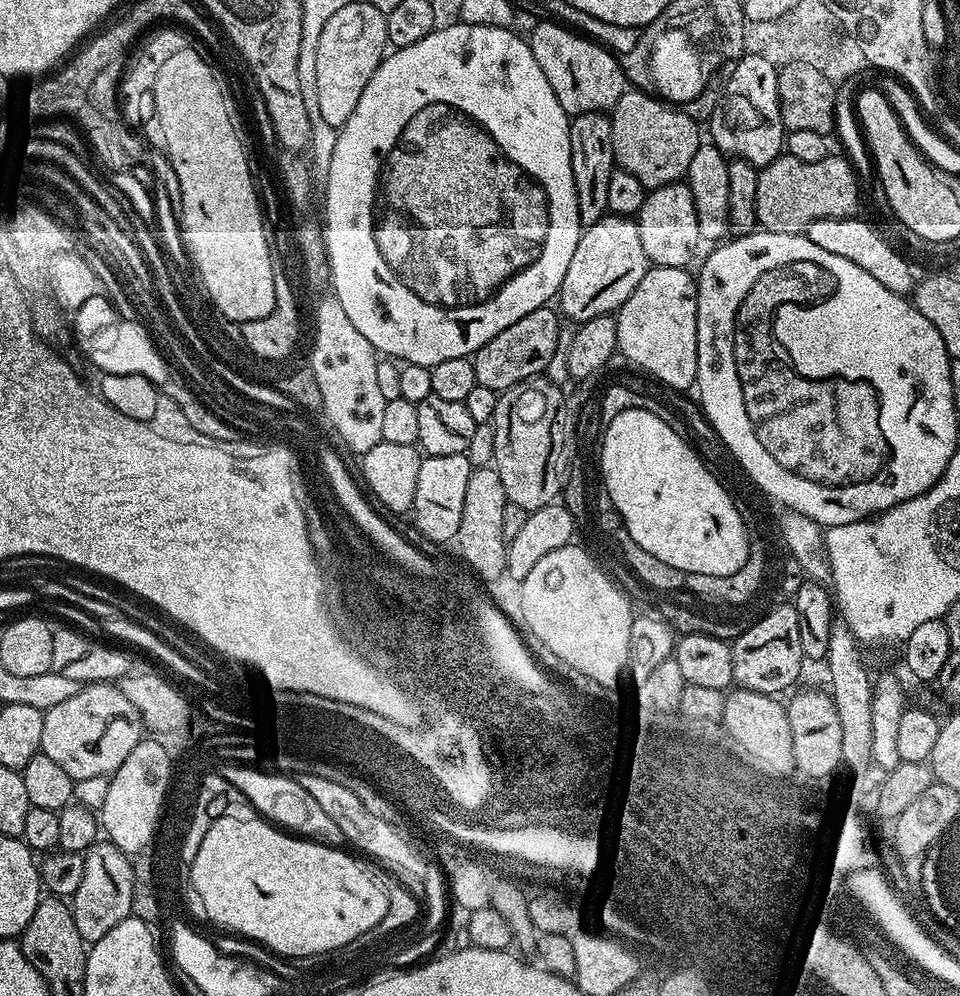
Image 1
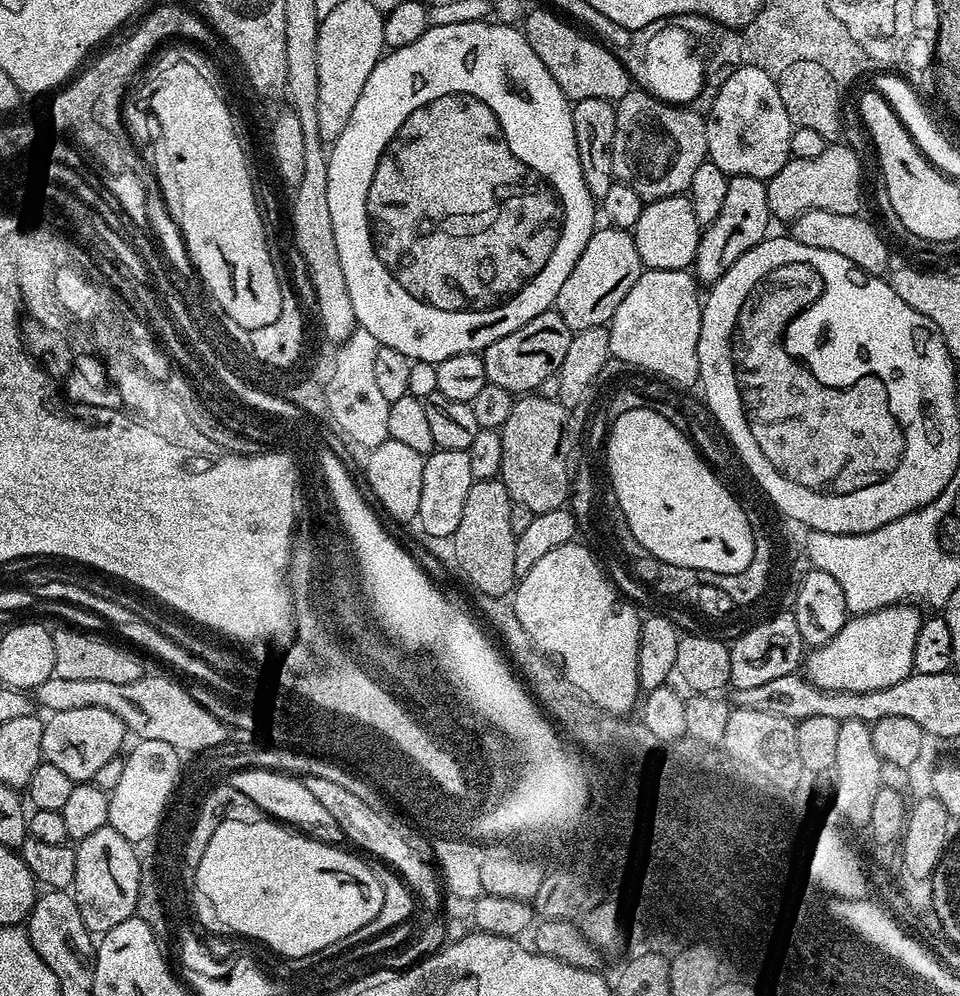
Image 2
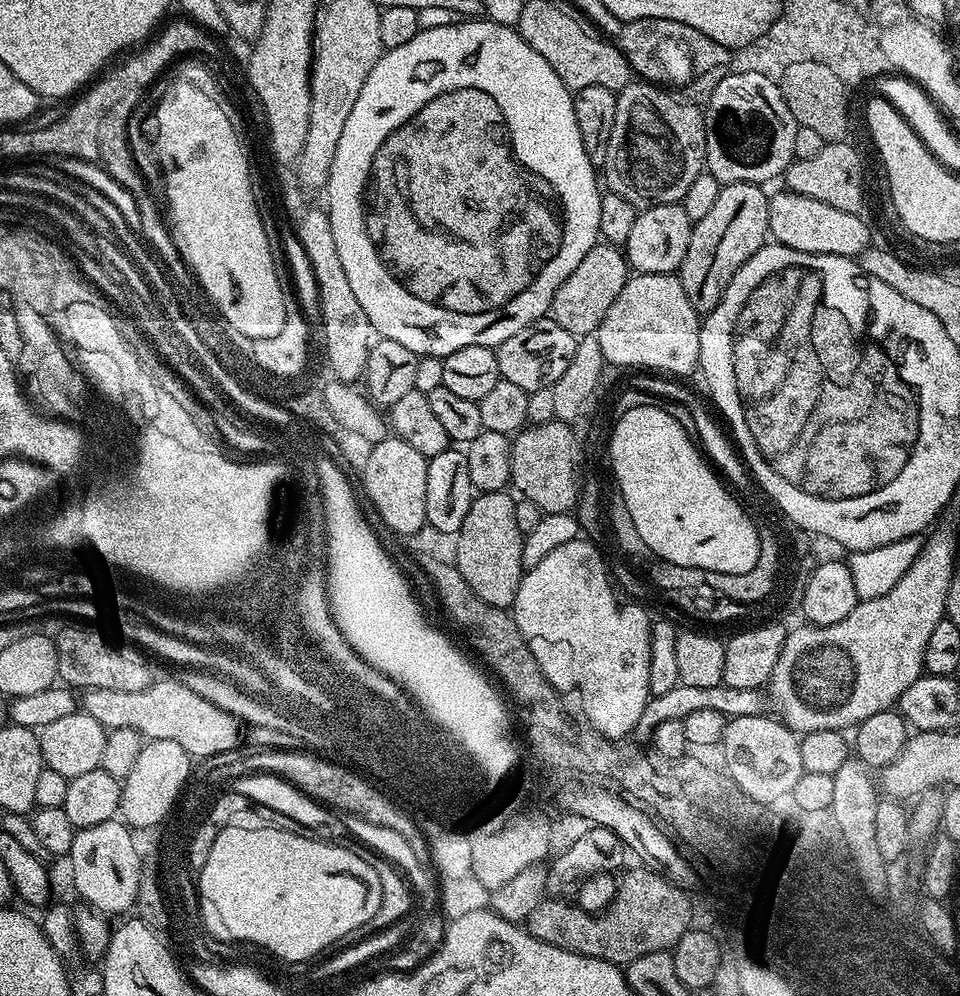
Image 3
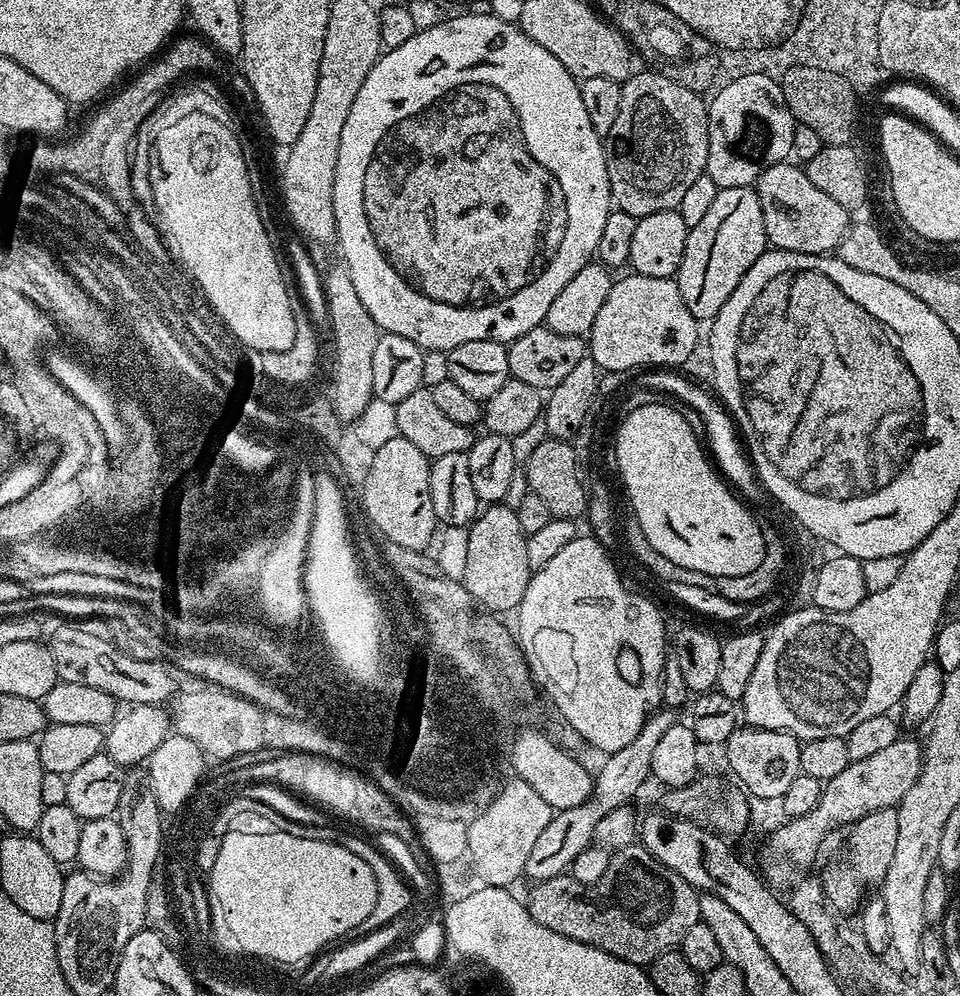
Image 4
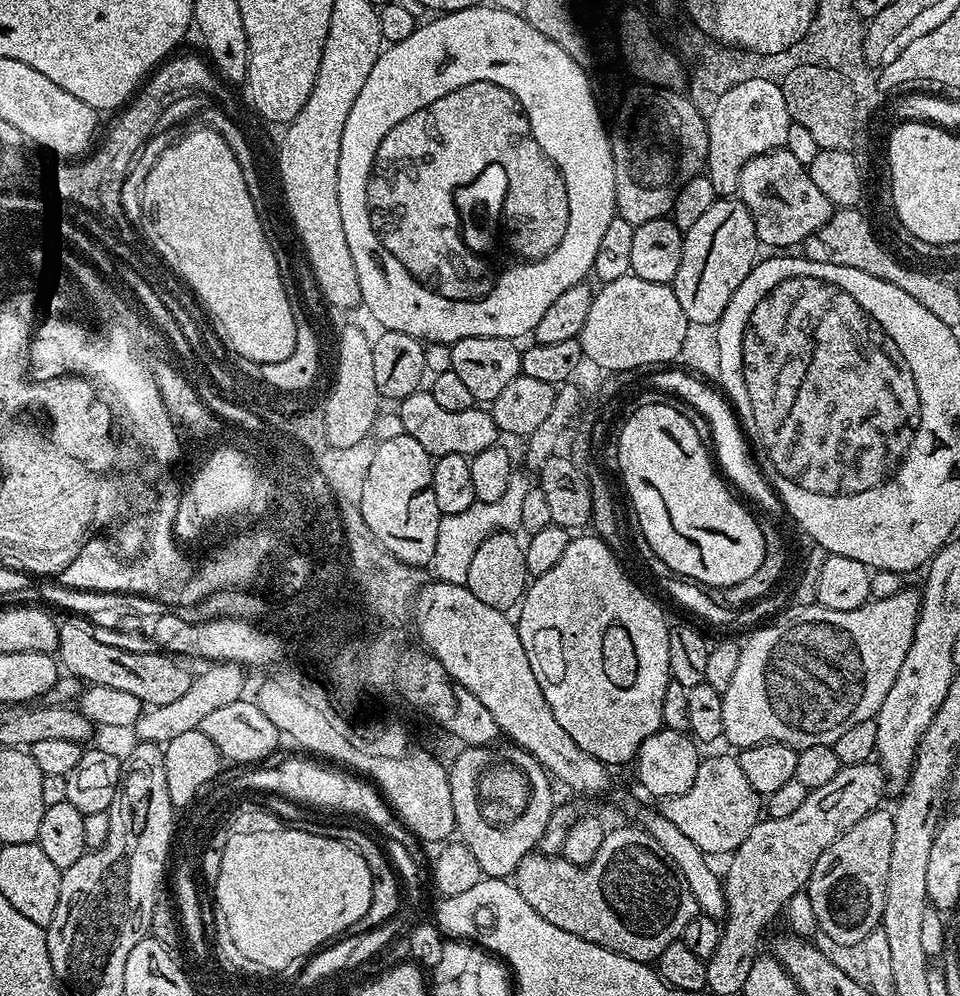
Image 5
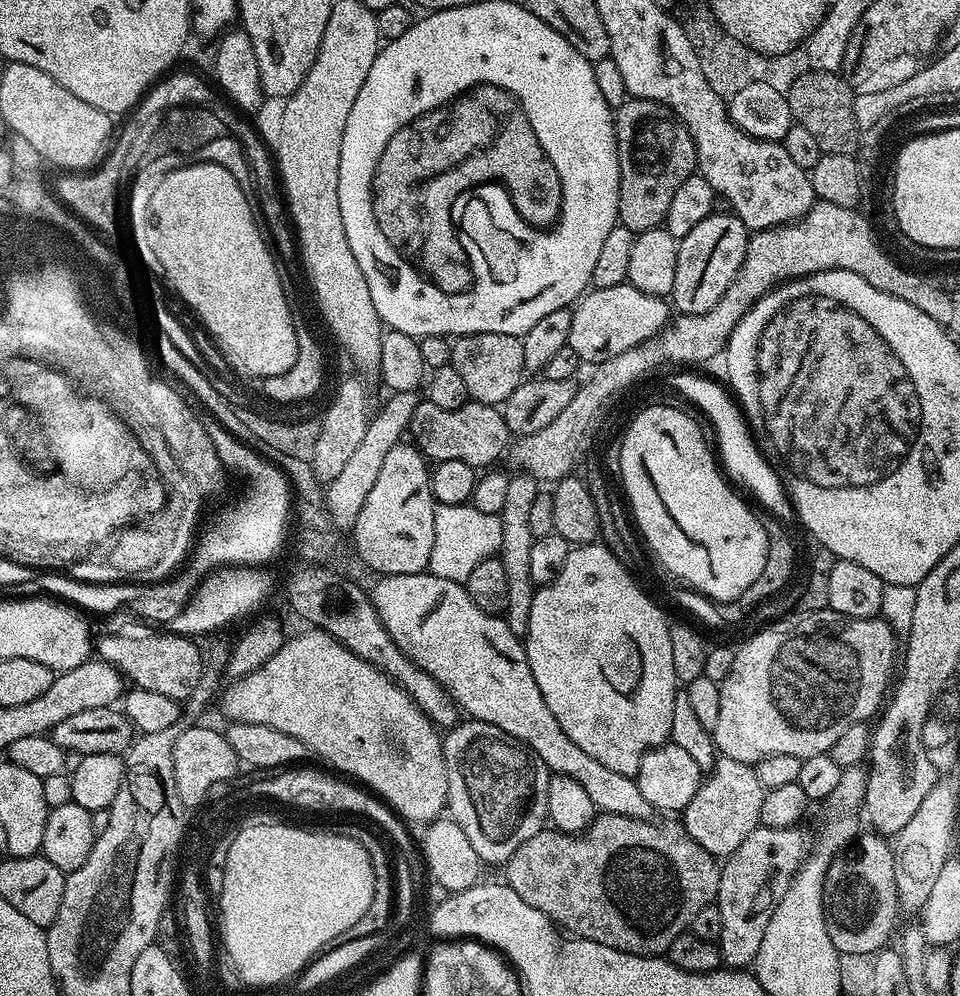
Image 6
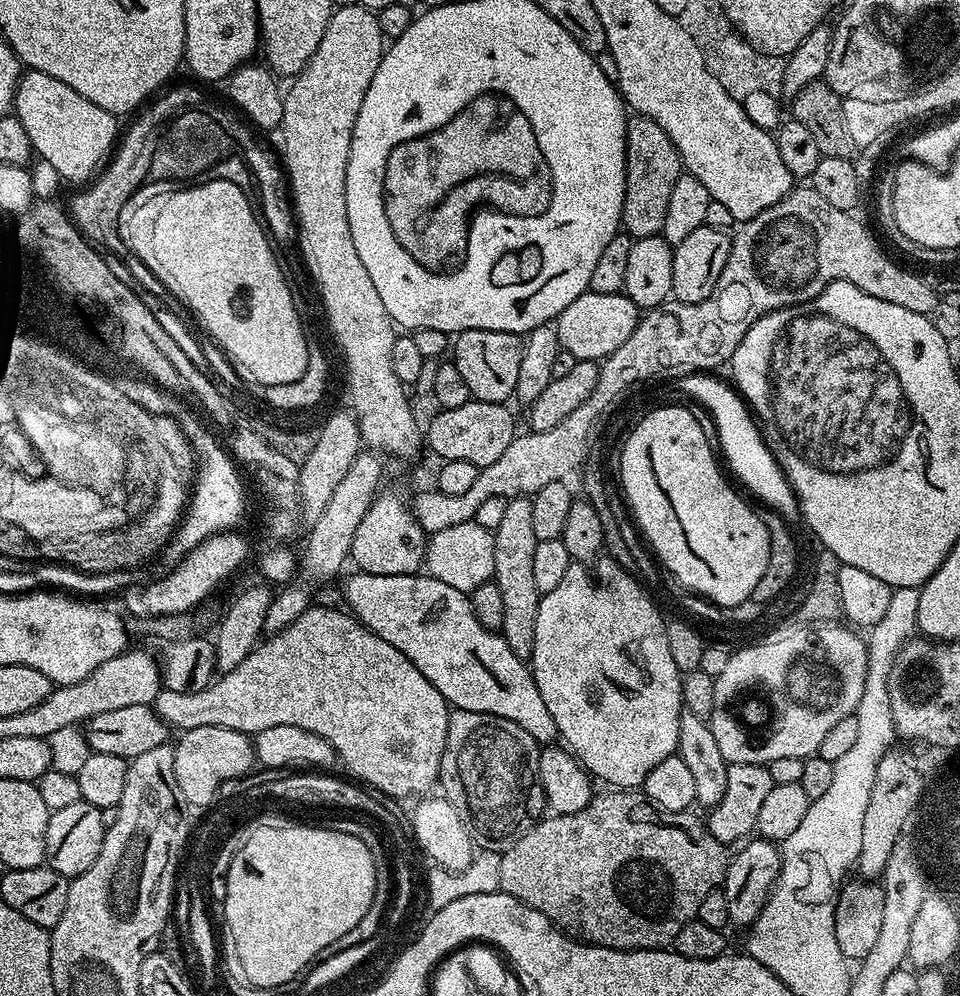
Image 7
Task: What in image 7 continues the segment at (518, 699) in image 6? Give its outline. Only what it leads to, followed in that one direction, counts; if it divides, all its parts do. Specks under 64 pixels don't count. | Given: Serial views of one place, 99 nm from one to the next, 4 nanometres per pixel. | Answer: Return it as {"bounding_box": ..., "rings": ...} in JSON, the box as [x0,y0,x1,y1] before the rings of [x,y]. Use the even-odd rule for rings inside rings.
{"bounding_box":[342,570,557,746],"rings":[[[359,570],[353,573],[344,584],[344,596],[342,592],[342,600],[344,598],[349,604],[351,615],[382,638],[382,642],[390,642],[394,650],[402,650],[402,654],[406,654],[406,658],[426,674],[434,690],[438,690],[453,709],[474,710],[478,714],[494,714],[498,718],[518,722],[518,726],[522,726],[522,730],[526,730],[526,734],[533,736],[541,746],[551,745],[557,739],[554,718],[550,718],[550,710],[546,710],[546,702],[542,702],[542,694],[538,694],[531,667],[520,660],[514,650],[510,650],[499,631],[487,629],[478,622],[471,608],[469,593],[454,590],[454,586],[446,586],[446,582],[438,582],[438,578],[427,574],[383,576]]]}

